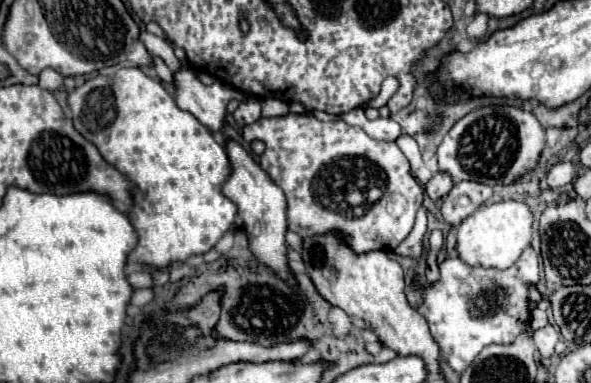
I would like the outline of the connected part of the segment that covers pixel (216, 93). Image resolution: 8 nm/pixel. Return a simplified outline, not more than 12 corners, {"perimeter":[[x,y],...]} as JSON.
{"perimeter":[[187,64],[175,74],[177,106],[213,134],[243,92],[205,86]]}

